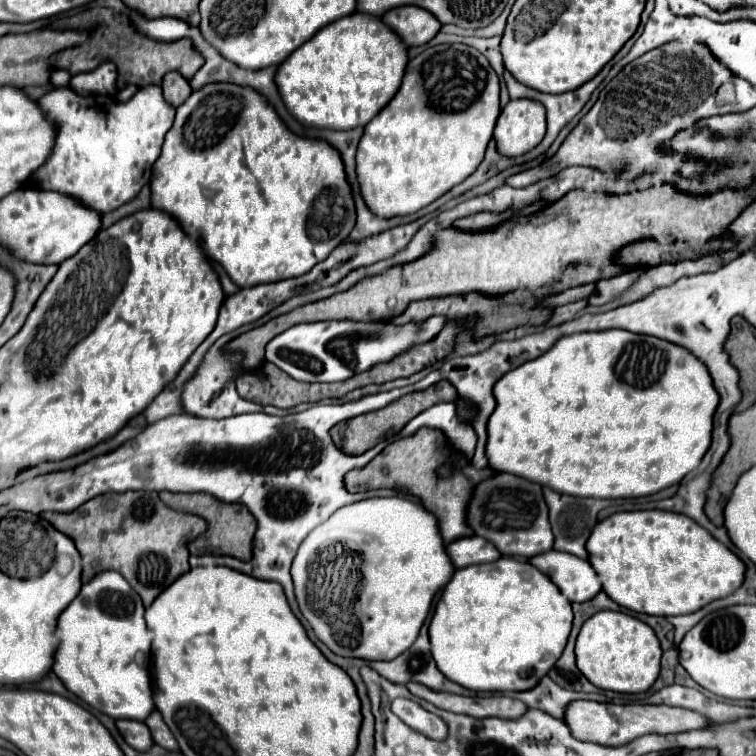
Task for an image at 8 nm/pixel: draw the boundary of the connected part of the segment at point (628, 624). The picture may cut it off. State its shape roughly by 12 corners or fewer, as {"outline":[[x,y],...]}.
{"outline":[[599,611],[577,637],[599,689],[643,693],[661,645],[643,621]]}

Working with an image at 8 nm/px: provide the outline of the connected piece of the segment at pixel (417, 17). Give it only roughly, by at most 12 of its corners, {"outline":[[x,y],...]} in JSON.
{"outline":[[391,9],[383,21],[405,41],[425,45],[441,29],[433,13]]}

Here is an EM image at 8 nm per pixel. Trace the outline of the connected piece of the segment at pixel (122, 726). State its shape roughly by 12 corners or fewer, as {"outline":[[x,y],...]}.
{"outline":[[117,719],[121,737],[133,749],[147,751],[151,733],[141,721]]}

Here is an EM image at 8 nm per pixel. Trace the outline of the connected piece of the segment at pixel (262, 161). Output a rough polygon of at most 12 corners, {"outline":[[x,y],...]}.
{"outline":[[203,85],[153,167],[237,287],[305,275],[357,219],[339,151]]}

